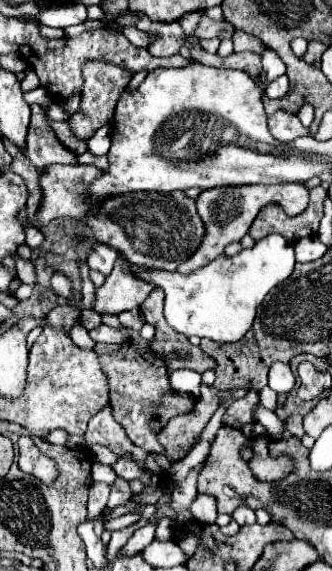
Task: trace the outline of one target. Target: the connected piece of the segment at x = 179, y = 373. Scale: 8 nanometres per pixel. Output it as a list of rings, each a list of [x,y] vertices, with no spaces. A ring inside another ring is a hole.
[[[178,369],[169,375],[170,386],[178,392],[200,397],[202,375],[190,369]]]

